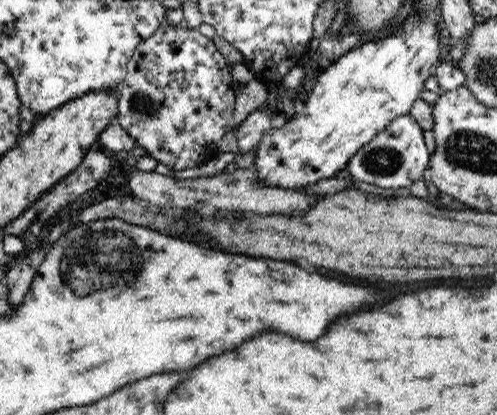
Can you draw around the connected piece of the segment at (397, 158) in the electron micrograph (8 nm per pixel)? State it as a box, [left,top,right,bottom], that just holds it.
[349,114,431,189]

